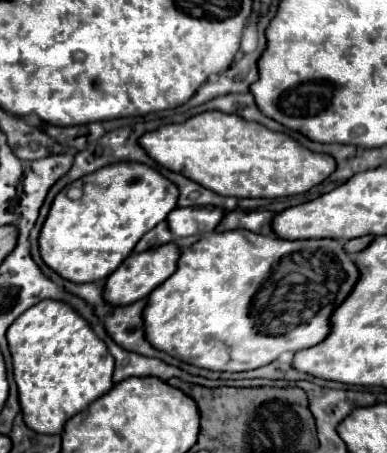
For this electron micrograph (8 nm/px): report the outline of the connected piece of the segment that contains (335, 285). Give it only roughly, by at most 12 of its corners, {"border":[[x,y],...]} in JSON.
{"border":[[207,233],[149,293],[157,351],[249,371],[321,343],[333,239]]}

